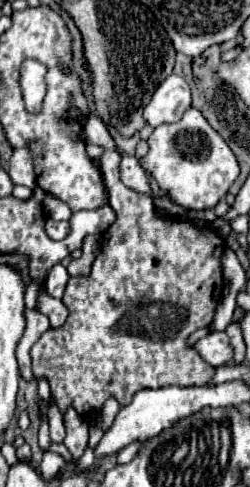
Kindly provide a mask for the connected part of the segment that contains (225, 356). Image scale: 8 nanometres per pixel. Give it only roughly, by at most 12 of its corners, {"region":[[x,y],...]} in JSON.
{"region":[[226,331],[196,341],[196,351],[212,367],[234,359]]}

